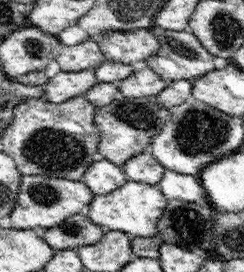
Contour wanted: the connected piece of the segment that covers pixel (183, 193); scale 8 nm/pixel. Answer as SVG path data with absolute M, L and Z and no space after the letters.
M165 170L162 181L158 185L168 201L198 202L200 200L200 204L204 204L204 202L211 204L205 188L196 175L188 176Z

